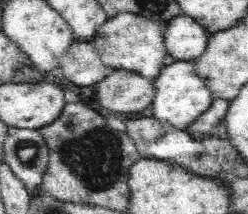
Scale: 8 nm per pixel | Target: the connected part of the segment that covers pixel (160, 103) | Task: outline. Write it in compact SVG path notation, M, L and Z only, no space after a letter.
M174 61L164 66L153 80L153 85L152 117L176 129L186 129L194 124L196 118L207 112L214 103L215 98L196 73L194 61Z

